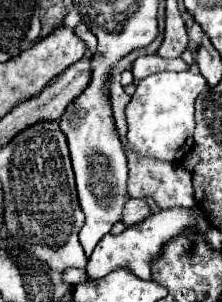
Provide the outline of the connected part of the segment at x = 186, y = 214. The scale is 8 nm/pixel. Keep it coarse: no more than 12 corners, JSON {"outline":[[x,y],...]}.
{"outline":[[174,207],[151,214],[120,236],[104,236],[86,272],[104,278],[128,266],[148,280],[162,246],[196,220]]}

